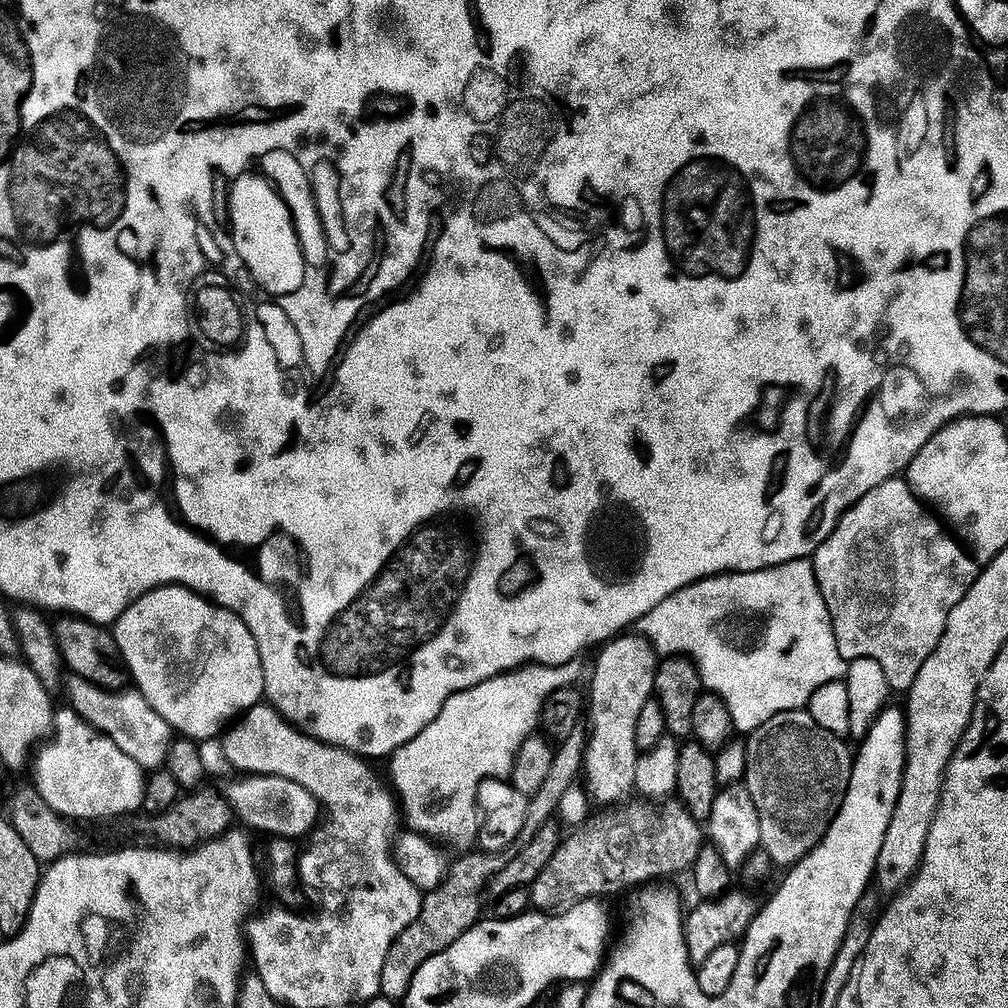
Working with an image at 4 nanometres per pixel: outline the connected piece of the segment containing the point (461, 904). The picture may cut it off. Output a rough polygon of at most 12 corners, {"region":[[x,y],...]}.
{"region":[[580,726],[553,749],[518,837],[451,861],[390,944],[382,996],[475,924],[488,881],[555,815],[583,769]]}

